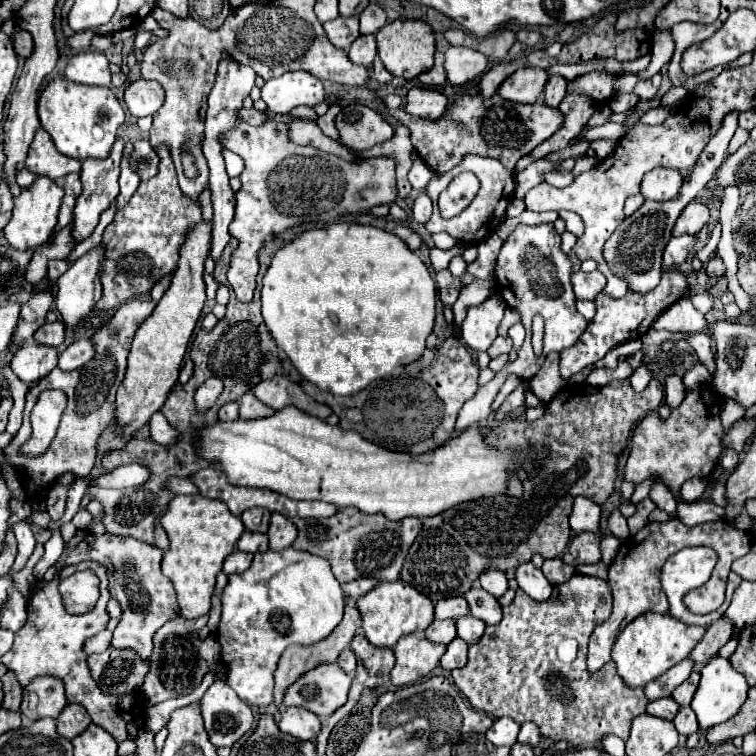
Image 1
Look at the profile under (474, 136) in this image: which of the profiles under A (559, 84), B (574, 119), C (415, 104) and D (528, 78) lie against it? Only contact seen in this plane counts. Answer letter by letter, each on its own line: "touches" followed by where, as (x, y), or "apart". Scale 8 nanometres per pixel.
A: touches (547, 104)
B: touches (542, 141)
C: touches (425, 117)
D: touches (515, 101)

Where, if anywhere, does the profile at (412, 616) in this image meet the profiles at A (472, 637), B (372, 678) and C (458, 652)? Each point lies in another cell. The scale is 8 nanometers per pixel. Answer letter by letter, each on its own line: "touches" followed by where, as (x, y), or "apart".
A: apart
B: touches (372, 643)
C: apart

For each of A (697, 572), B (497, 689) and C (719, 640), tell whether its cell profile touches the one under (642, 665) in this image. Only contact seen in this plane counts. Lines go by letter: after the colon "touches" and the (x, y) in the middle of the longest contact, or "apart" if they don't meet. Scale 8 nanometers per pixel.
A: touches (685, 622)
B: touches (621, 677)
C: touches (698, 642)

